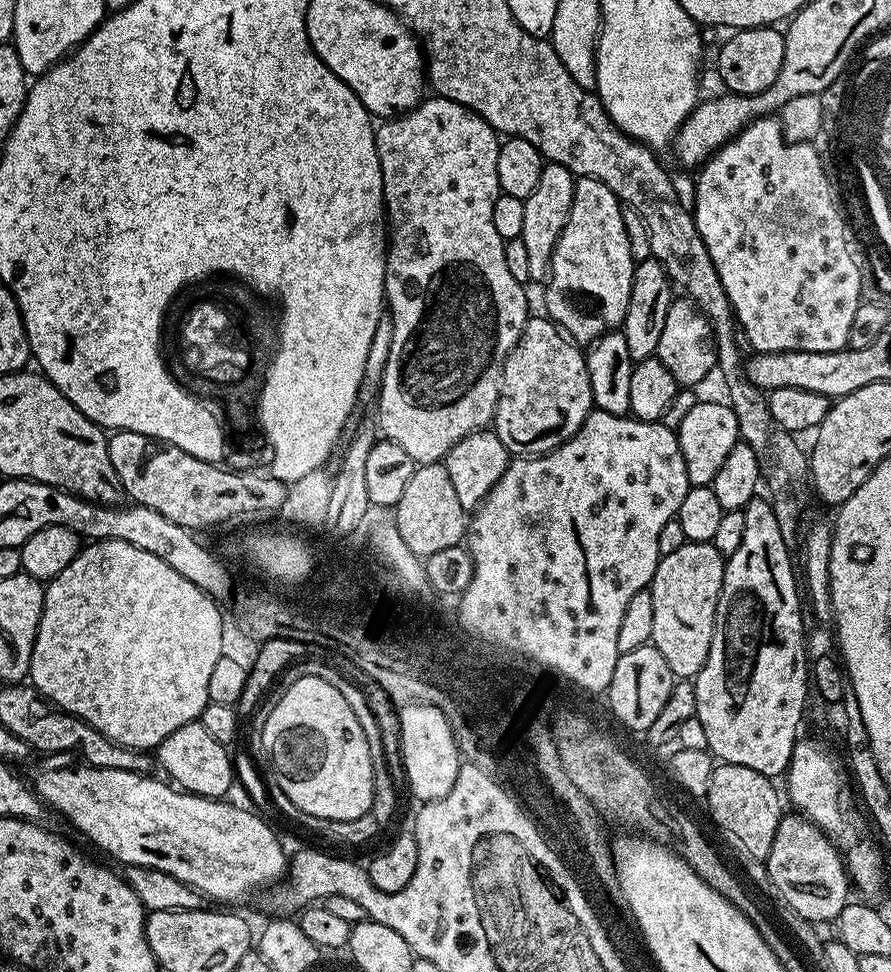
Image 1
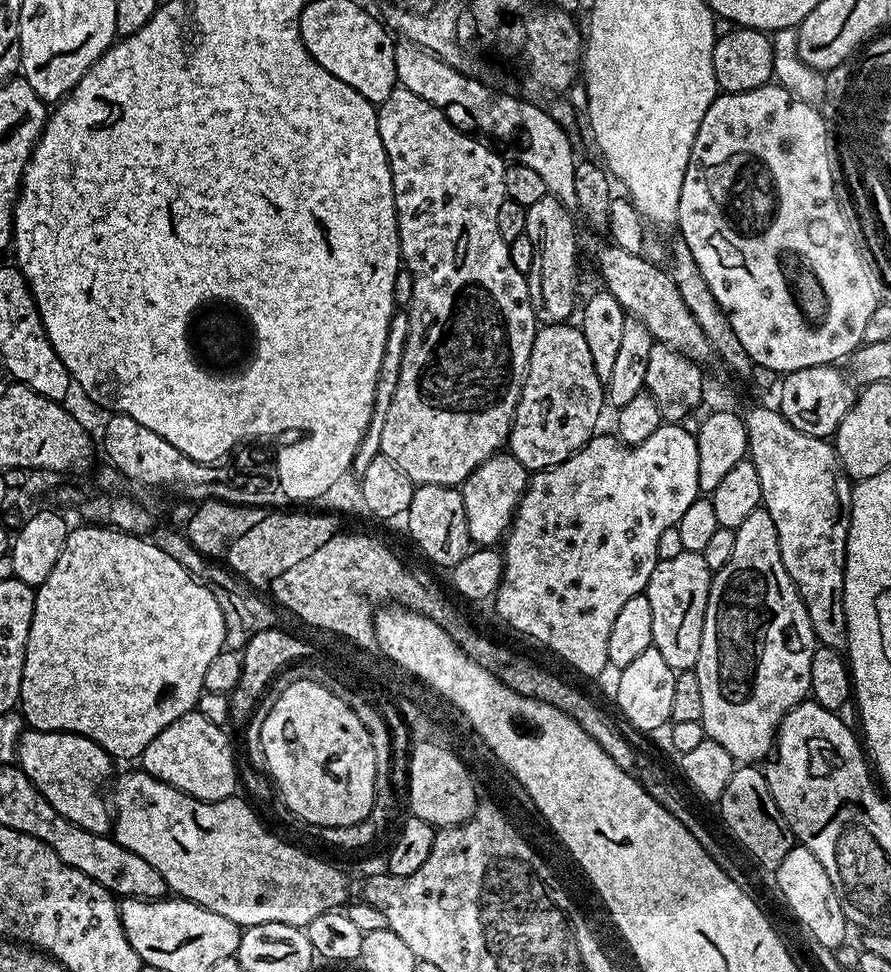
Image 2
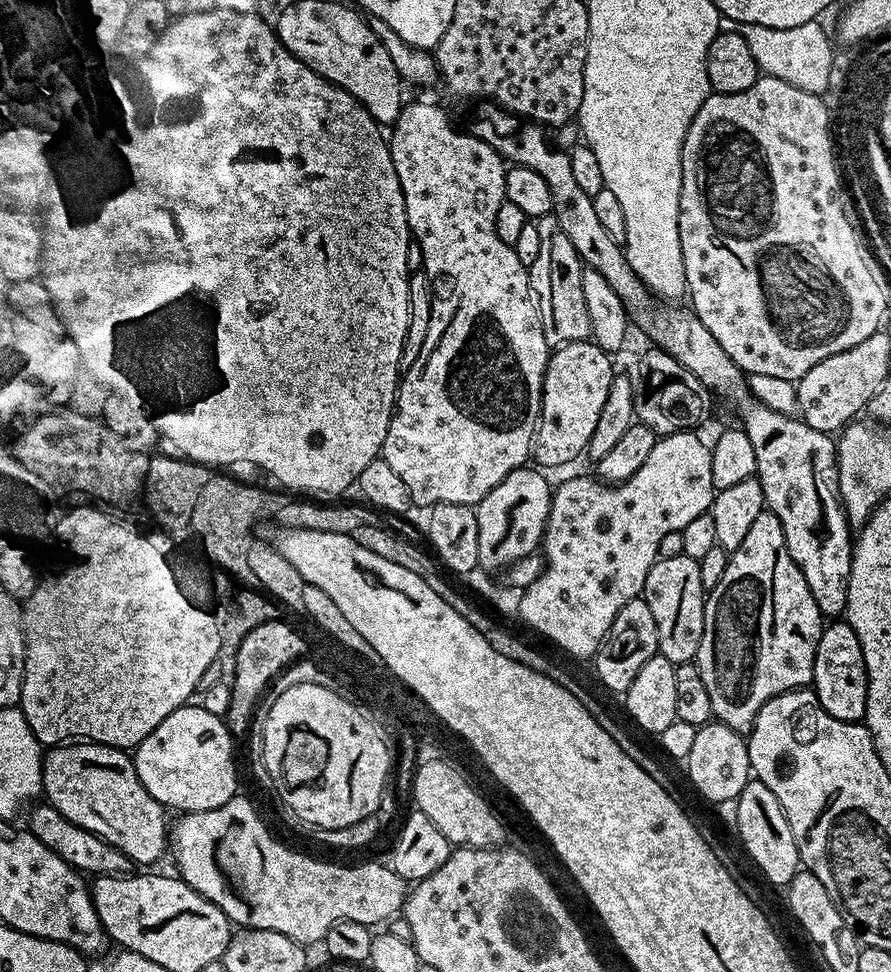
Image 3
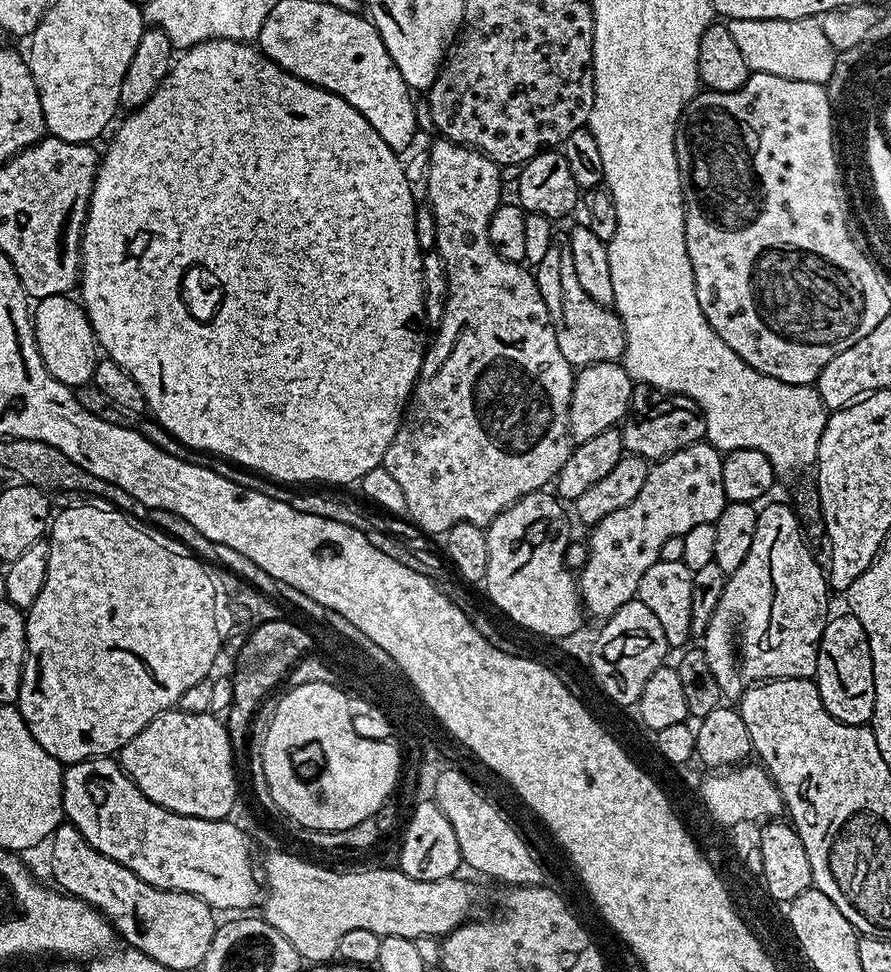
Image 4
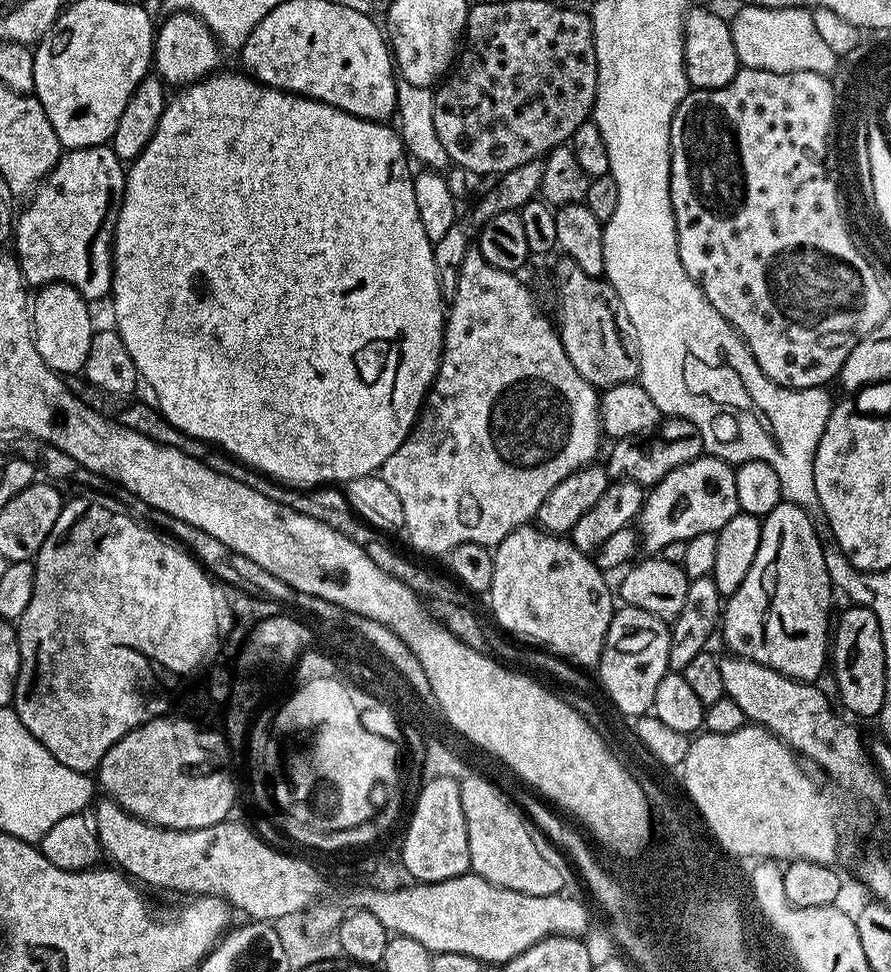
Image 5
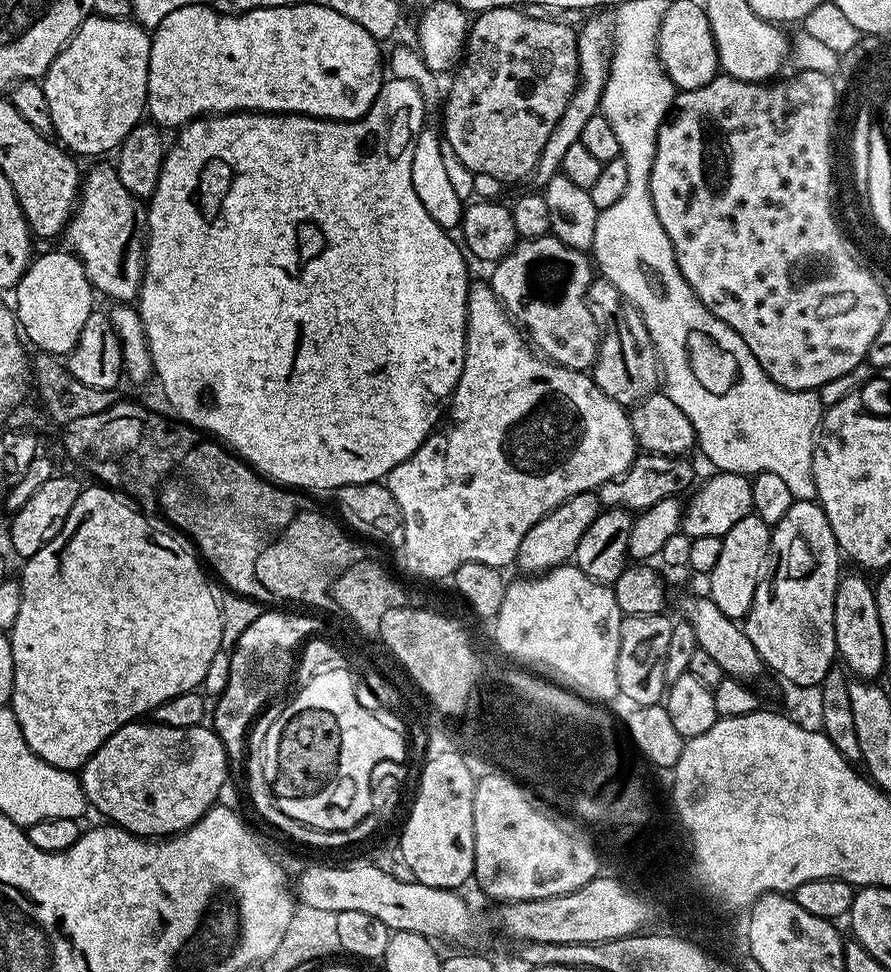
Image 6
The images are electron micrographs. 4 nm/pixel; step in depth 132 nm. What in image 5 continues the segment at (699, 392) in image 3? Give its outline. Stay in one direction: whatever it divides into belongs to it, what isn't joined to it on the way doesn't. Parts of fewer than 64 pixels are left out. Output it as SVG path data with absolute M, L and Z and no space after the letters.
M669 416L661 419L660 423L650 432L634 434L611 445L612 453L606 459L606 467L612 480L629 480L635 484L651 486L656 484L670 470L678 470L686 462L705 455L702 434L694 422L684 420L681 416Z

